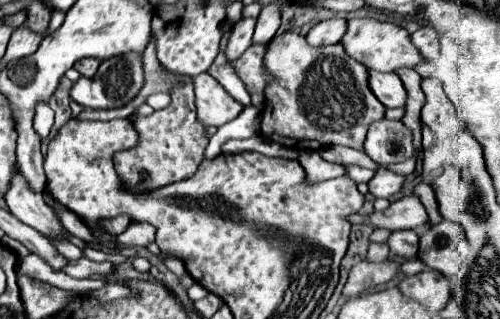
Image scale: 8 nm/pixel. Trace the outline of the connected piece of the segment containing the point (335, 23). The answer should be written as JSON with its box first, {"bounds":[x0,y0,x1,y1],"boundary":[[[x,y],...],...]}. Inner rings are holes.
{"bounds":[307,18,347,46],"boundary":[[[331,18],[323,20],[317,26],[313,26],[307,34],[307,42],[313,46],[327,46],[327,44],[339,44],[345,36],[347,20],[343,18]]]}

